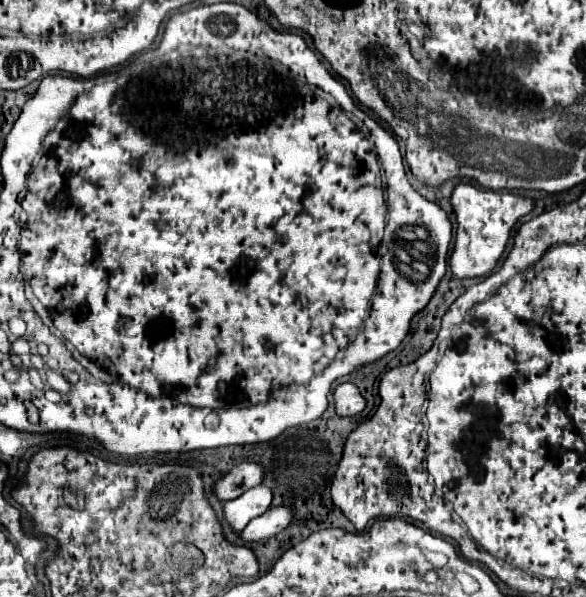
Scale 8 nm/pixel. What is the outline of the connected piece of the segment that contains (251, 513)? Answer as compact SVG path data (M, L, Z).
M257 485L245 491L239 499L231 499L223 505L225 519L237 533L241 533L251 519L263 515L271 507L271 501L273 501L273 491L265 485Z

